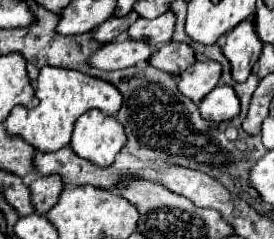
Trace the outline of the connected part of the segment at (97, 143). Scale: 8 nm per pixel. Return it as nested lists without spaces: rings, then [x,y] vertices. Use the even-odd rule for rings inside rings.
[[[92,109],[76,121],[70,149],[98,167],[108,167],[114,163],[114,157],[120,153],[124,143],[126,133],[116,117],[106,117]]]

